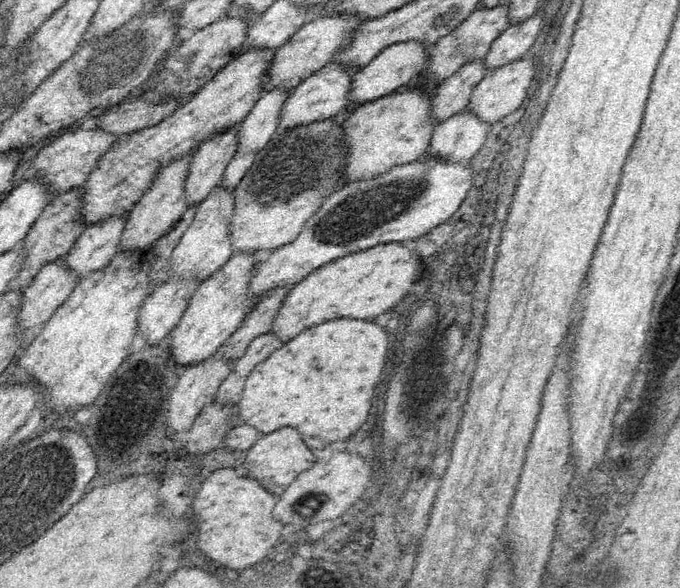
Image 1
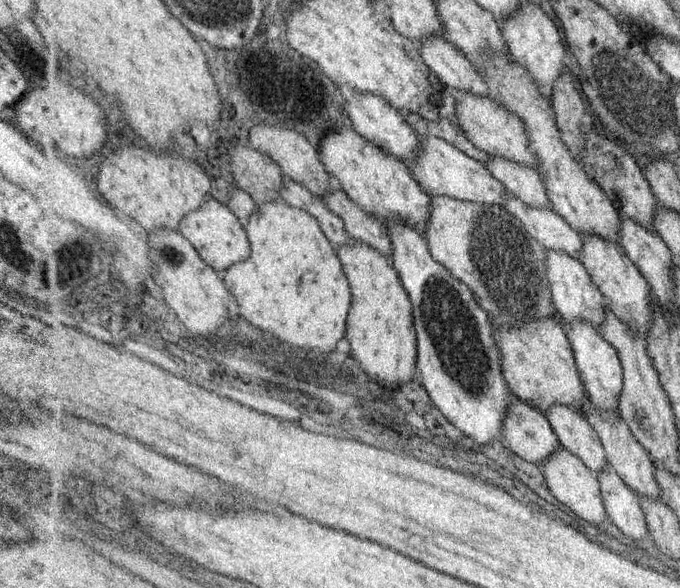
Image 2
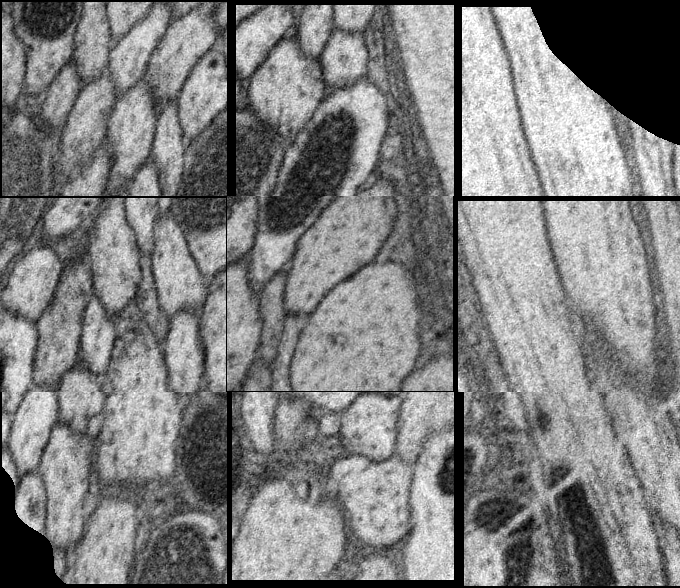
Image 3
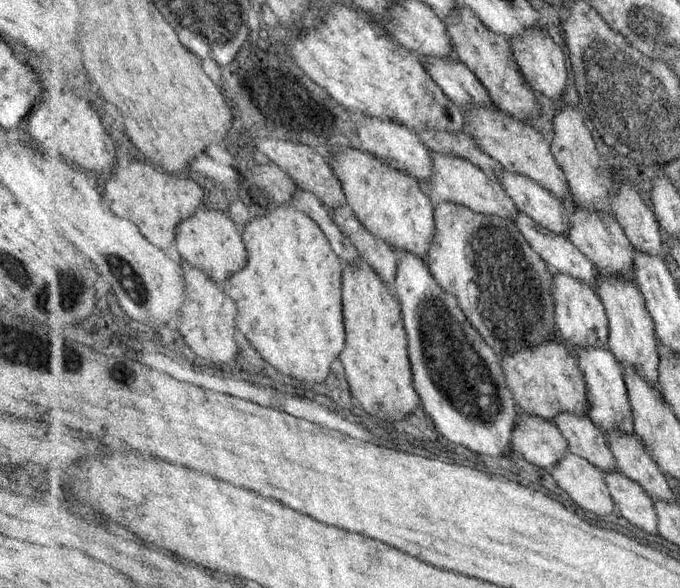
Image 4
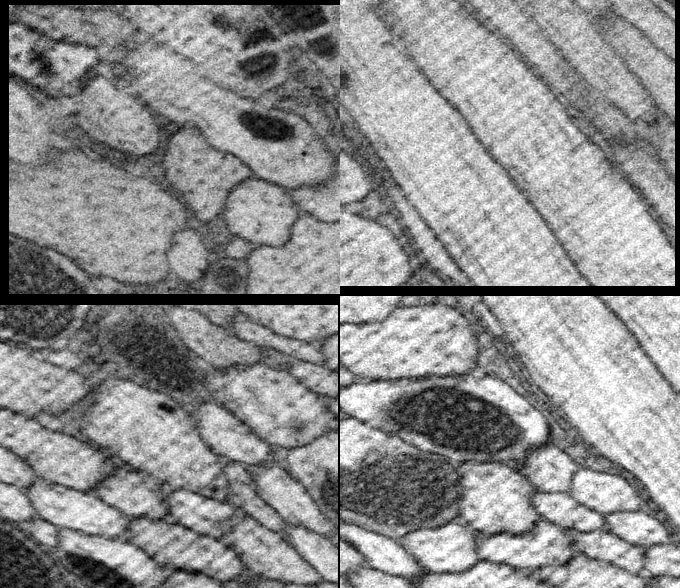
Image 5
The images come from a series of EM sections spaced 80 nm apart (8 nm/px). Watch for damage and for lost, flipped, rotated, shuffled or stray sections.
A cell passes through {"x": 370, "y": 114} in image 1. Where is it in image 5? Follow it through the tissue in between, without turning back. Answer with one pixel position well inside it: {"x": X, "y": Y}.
{"x": 495, "y": 500}

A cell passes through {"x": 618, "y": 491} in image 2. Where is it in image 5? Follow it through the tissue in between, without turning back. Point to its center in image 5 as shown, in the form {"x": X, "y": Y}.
{"x": 640, "y": 530}

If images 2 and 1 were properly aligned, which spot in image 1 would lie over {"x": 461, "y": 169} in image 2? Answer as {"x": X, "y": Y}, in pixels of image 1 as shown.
{"x": 211, "y": 216}

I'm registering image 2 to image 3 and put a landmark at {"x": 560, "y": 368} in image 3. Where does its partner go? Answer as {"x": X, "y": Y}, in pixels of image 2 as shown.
{"x": 158, "y": 423}

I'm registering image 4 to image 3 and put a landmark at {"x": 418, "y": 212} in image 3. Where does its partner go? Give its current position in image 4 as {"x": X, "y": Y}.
{"x": 351, "y": 414}

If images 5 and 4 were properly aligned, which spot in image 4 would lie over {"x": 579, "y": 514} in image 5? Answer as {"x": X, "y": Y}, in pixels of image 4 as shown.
{"x": 602, "y": 461}

